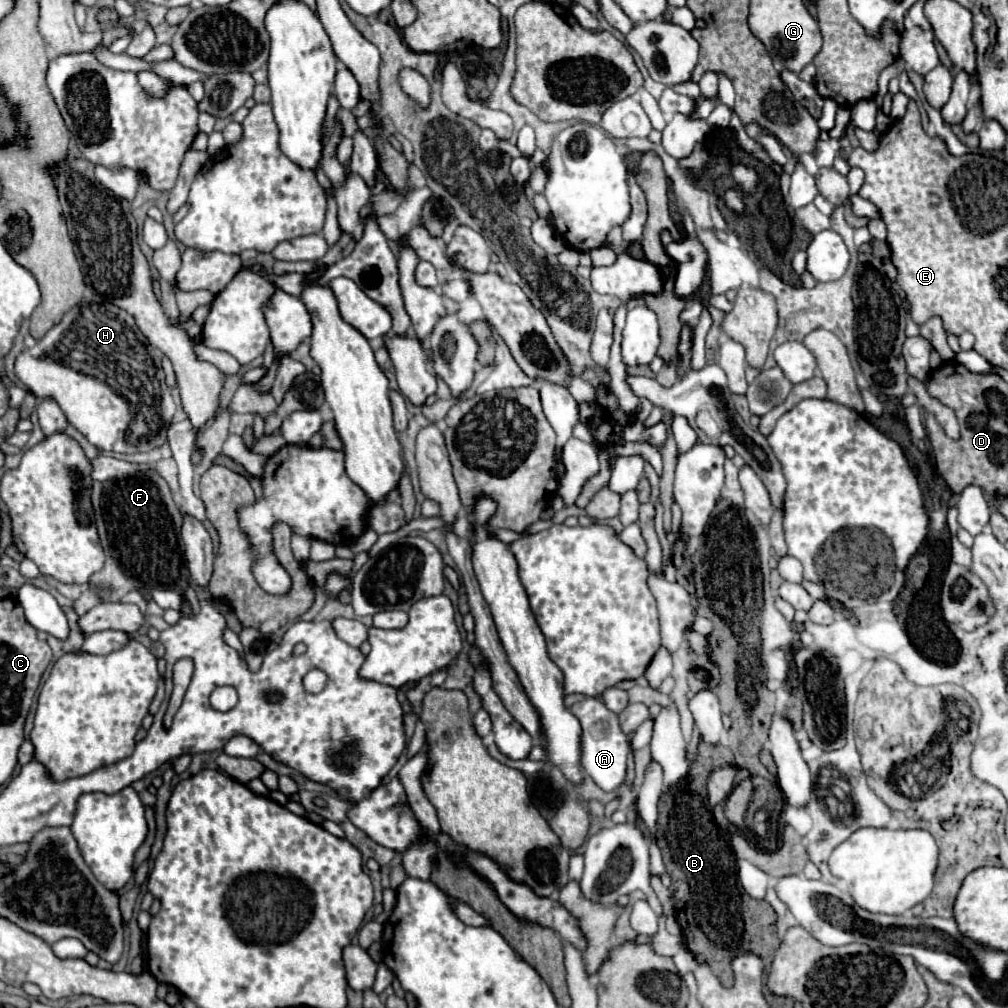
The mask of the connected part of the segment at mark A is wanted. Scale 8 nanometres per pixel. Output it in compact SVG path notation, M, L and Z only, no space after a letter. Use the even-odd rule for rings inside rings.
M583 699L569 709L581 723L581 767L583 771L605 791L615 791L625 781L625 767L629 755L629 743L623 735L617 715L605 707L601 699Z

